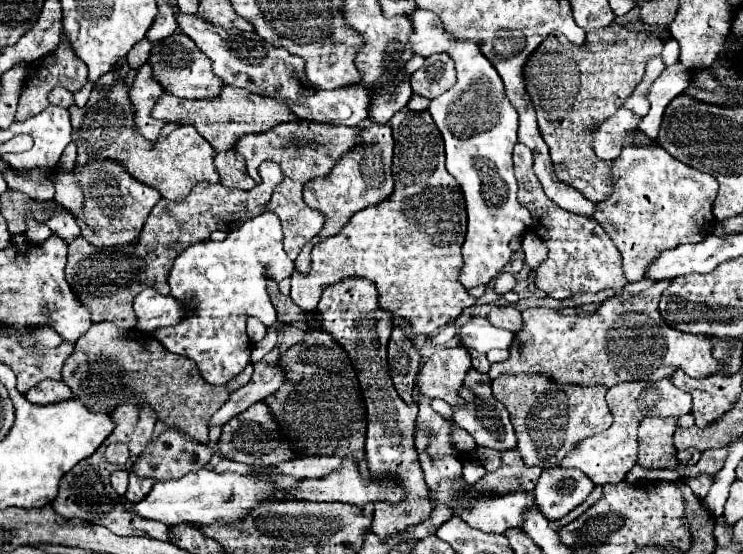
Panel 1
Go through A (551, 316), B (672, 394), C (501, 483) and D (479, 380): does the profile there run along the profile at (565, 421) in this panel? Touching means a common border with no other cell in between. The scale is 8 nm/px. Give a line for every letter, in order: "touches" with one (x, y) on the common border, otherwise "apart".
A: touches (551, 379)
B: touches (597, 433)
C: touches (525, 463)
D: touches (507, 410)

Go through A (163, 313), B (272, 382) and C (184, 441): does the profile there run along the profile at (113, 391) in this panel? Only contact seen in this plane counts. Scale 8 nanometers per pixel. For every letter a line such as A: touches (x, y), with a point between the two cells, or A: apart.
A: touches (143, 331)
B: touches (218, 409)
C: touches (197, 439)

